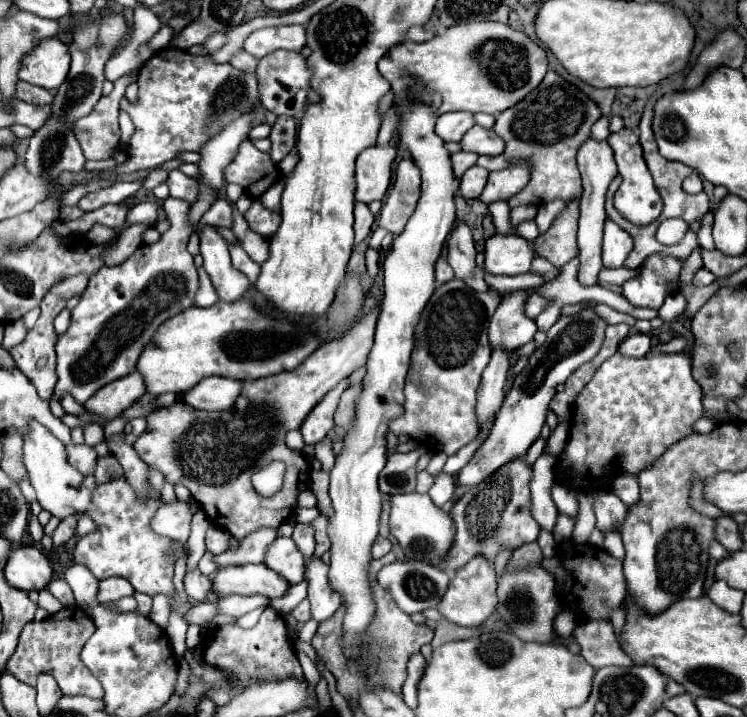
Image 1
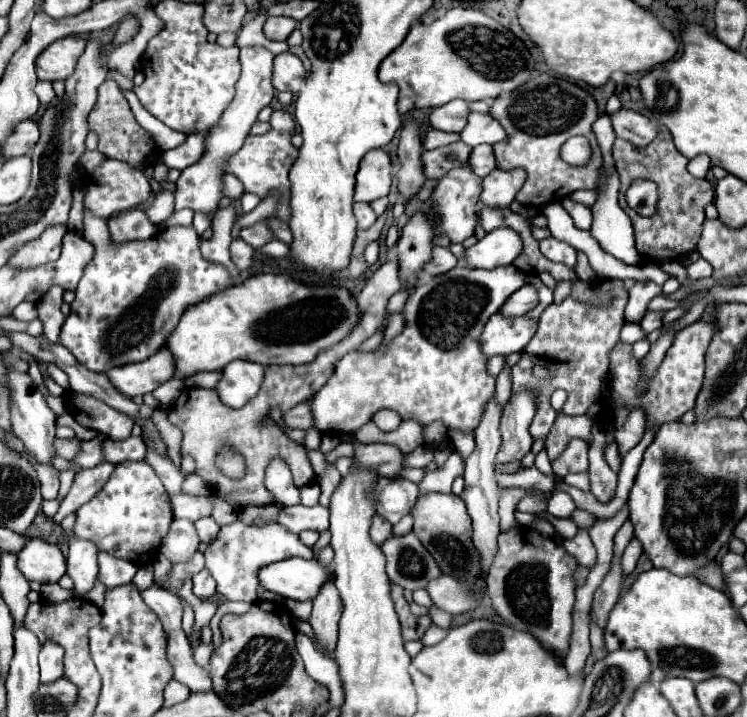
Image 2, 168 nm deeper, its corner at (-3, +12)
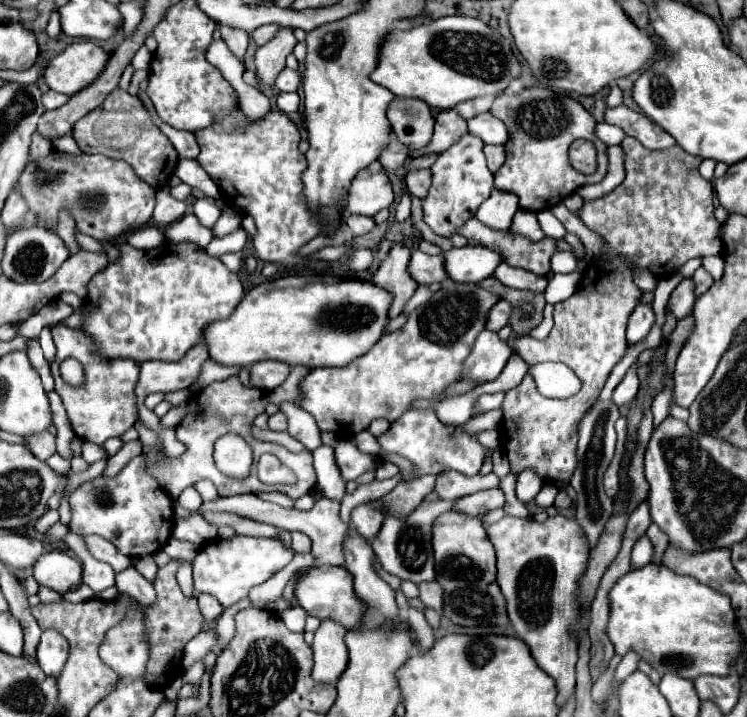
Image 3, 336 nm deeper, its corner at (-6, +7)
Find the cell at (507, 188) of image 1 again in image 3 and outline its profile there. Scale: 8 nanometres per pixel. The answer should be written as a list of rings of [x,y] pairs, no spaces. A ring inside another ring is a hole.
[[[493,189],[491,197],[481,203],[481,207],[477,209],[475,217],[481,223],[489,225],[491,229],[507,231],[511,227],[511,221],[513,221],[513,215],[515,215],[517,209],[519,209],[517,195]]]

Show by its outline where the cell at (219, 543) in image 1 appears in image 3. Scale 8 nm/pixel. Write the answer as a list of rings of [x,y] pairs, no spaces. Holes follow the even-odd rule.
[[[191,513],[187,519],[177,519],[175,521],[173,537],[185,539],[185,541],[191,541],[191,543],[203,547],[217,537],[217,525],[209,523],[199,513]]]

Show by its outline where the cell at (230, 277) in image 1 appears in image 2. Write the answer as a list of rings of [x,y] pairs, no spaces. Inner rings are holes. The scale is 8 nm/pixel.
[[[248,46],[240,48],[240,62],[242,67],[242,76],[236,84],[236,96],[232,104],[226,108],[222,114],[220,122],[210,130],[208,142],[204,156],[198,164],[182,170],[182,176],[176,182],[176,210],[190,208],[190,210],[202,210],[202,212],[216,212],[218,210],[218,200],[222,198],[222,166],[234,154],[240,150],[244,144],[244,138],[250,132],[250,126],[256,122],[258,112],[270,104],[274,98],[274,86],[272,86],[272,62],[274,54],[262,46]]]

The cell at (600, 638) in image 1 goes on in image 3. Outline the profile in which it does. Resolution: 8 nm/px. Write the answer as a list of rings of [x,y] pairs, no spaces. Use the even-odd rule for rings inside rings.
[[[652,523],[647,532],[647,537],[653,544],[654,547],[654,556],[652,559],[652,563],[656,565],[660,565],[662,563],[662,556],[668,546],[668,538],[661,529],[655,523]]]

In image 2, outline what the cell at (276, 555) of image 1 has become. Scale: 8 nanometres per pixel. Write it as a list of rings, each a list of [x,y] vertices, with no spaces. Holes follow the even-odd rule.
[[[240,520],[222,526],[216,540],[210,542],[210,546],[204,552],[206,558],[206,570],[216,580],[216,592],[226,600],[242,600],[252,604],[256,600],[256,590],[260,586],[258,572],[272,562],[280,562],[292,556],[300,558],[312,558],[312,550],[304,546],[296,534],[286,532],[280,524],[268,524],[268,526],[248,526]]]

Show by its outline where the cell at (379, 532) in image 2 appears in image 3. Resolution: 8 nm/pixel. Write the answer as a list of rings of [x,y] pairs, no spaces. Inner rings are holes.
[[[363,503],[359,507],[355,507],[351,511],[351,523],[353,527],[369,541],[373,541],[377,537],[377,533],[381,531],[381,525],[383,525],[383,513],[375,511],[371,505]]]

